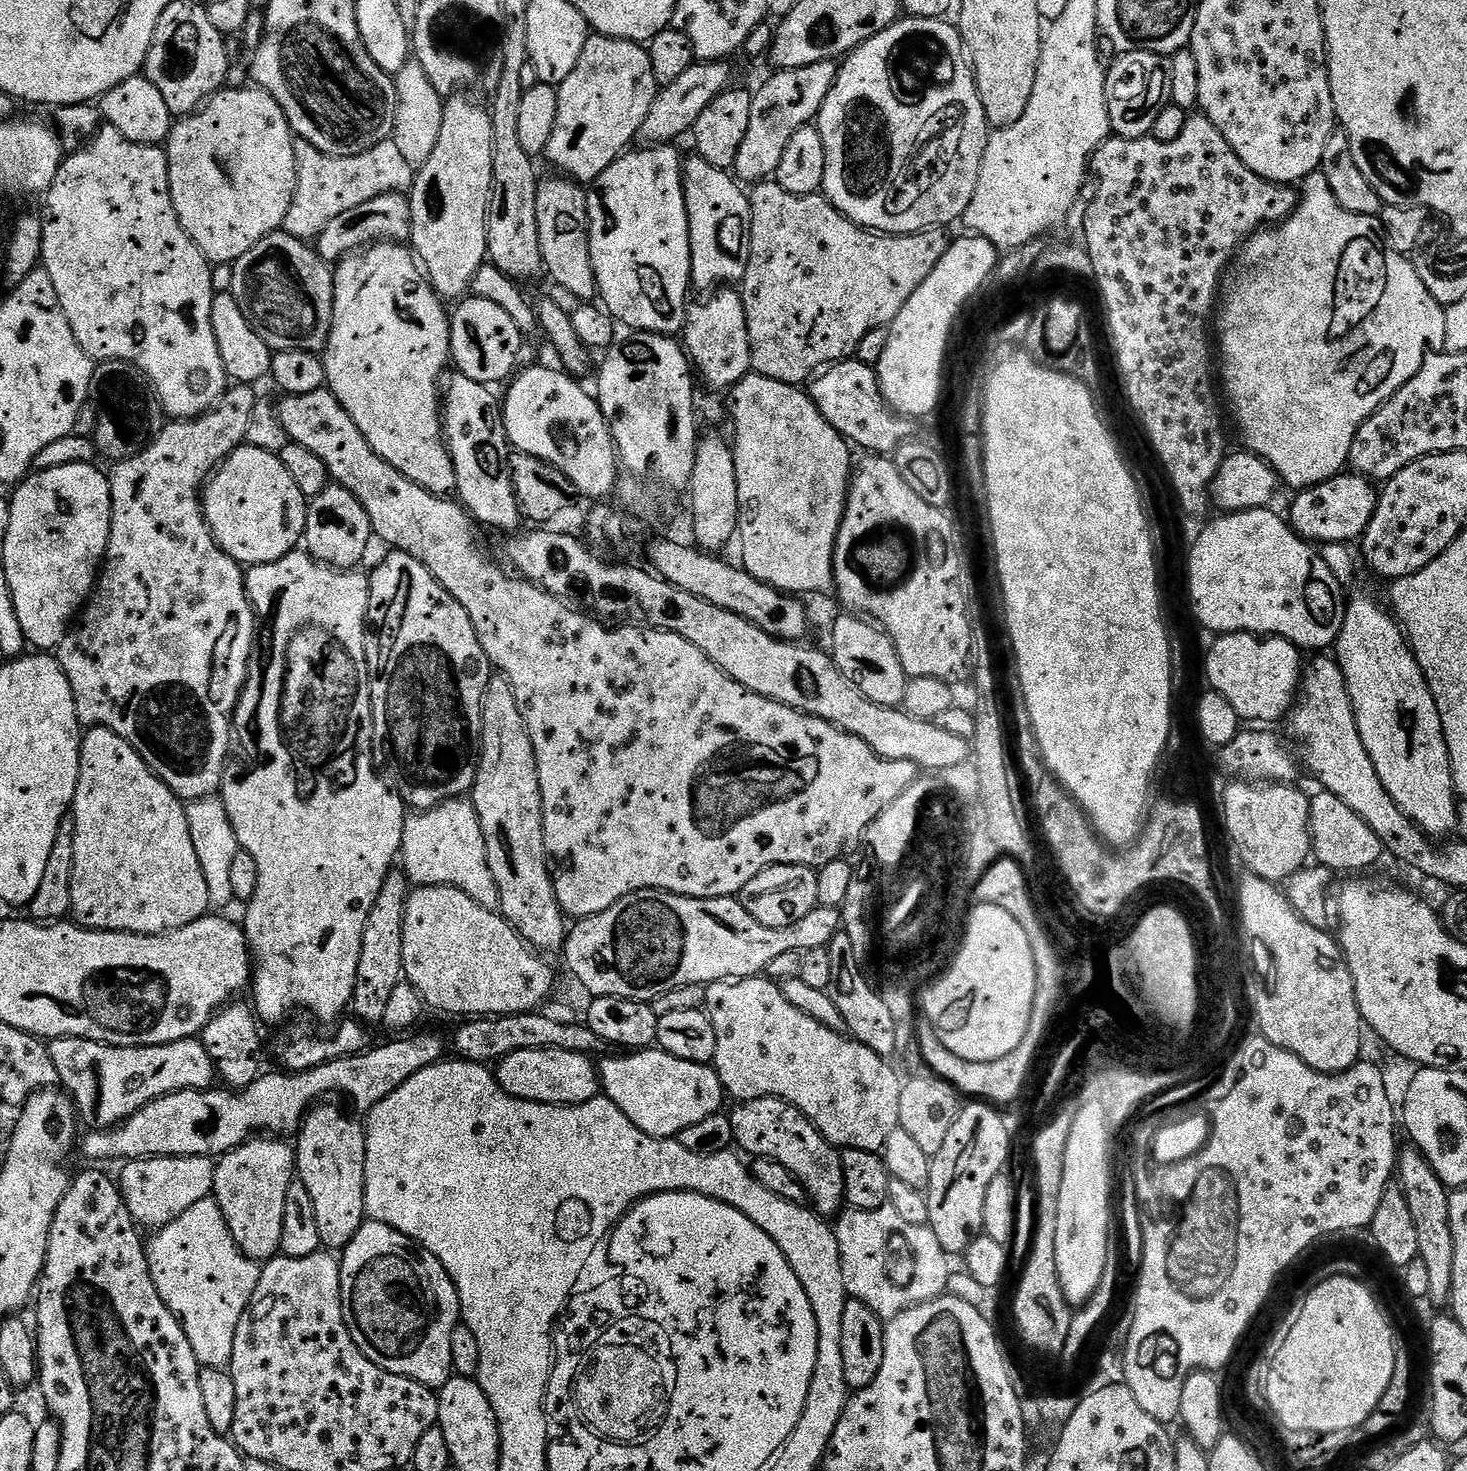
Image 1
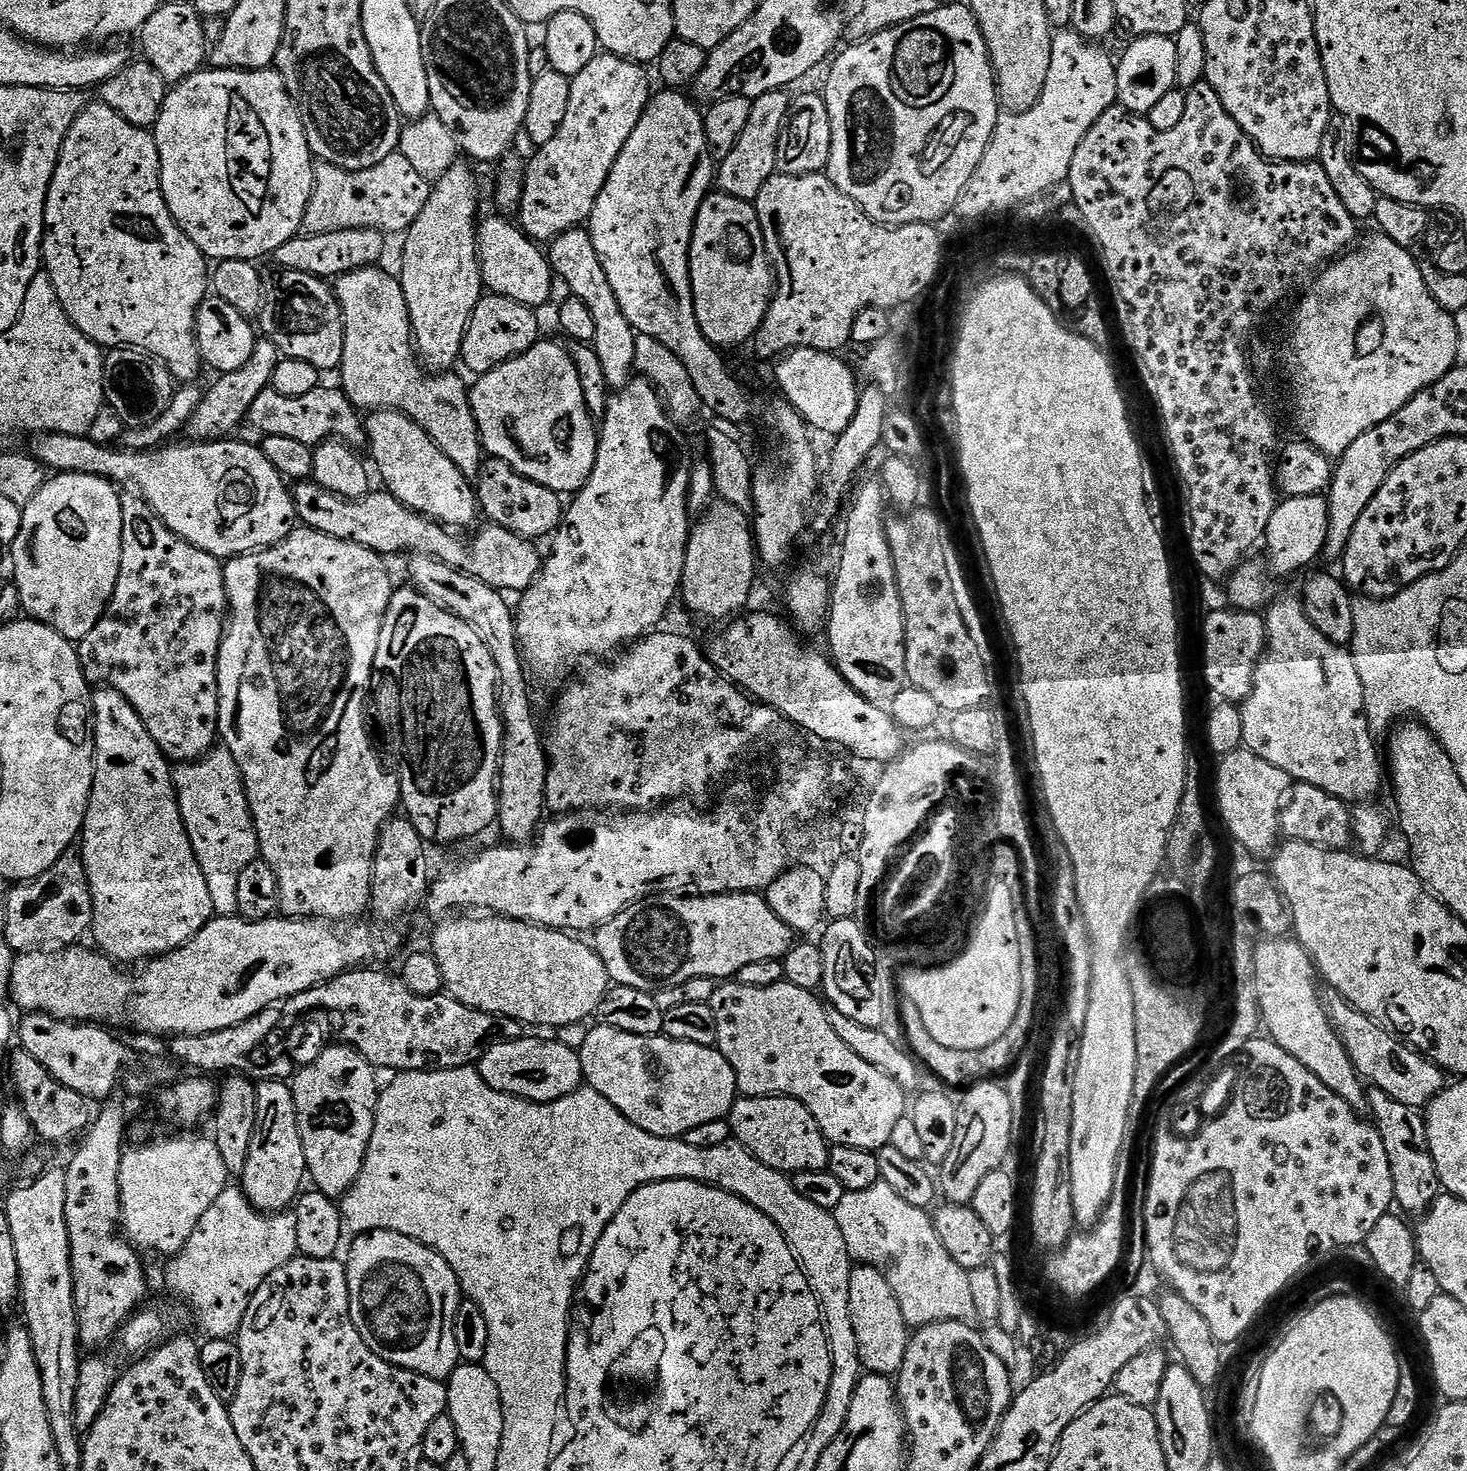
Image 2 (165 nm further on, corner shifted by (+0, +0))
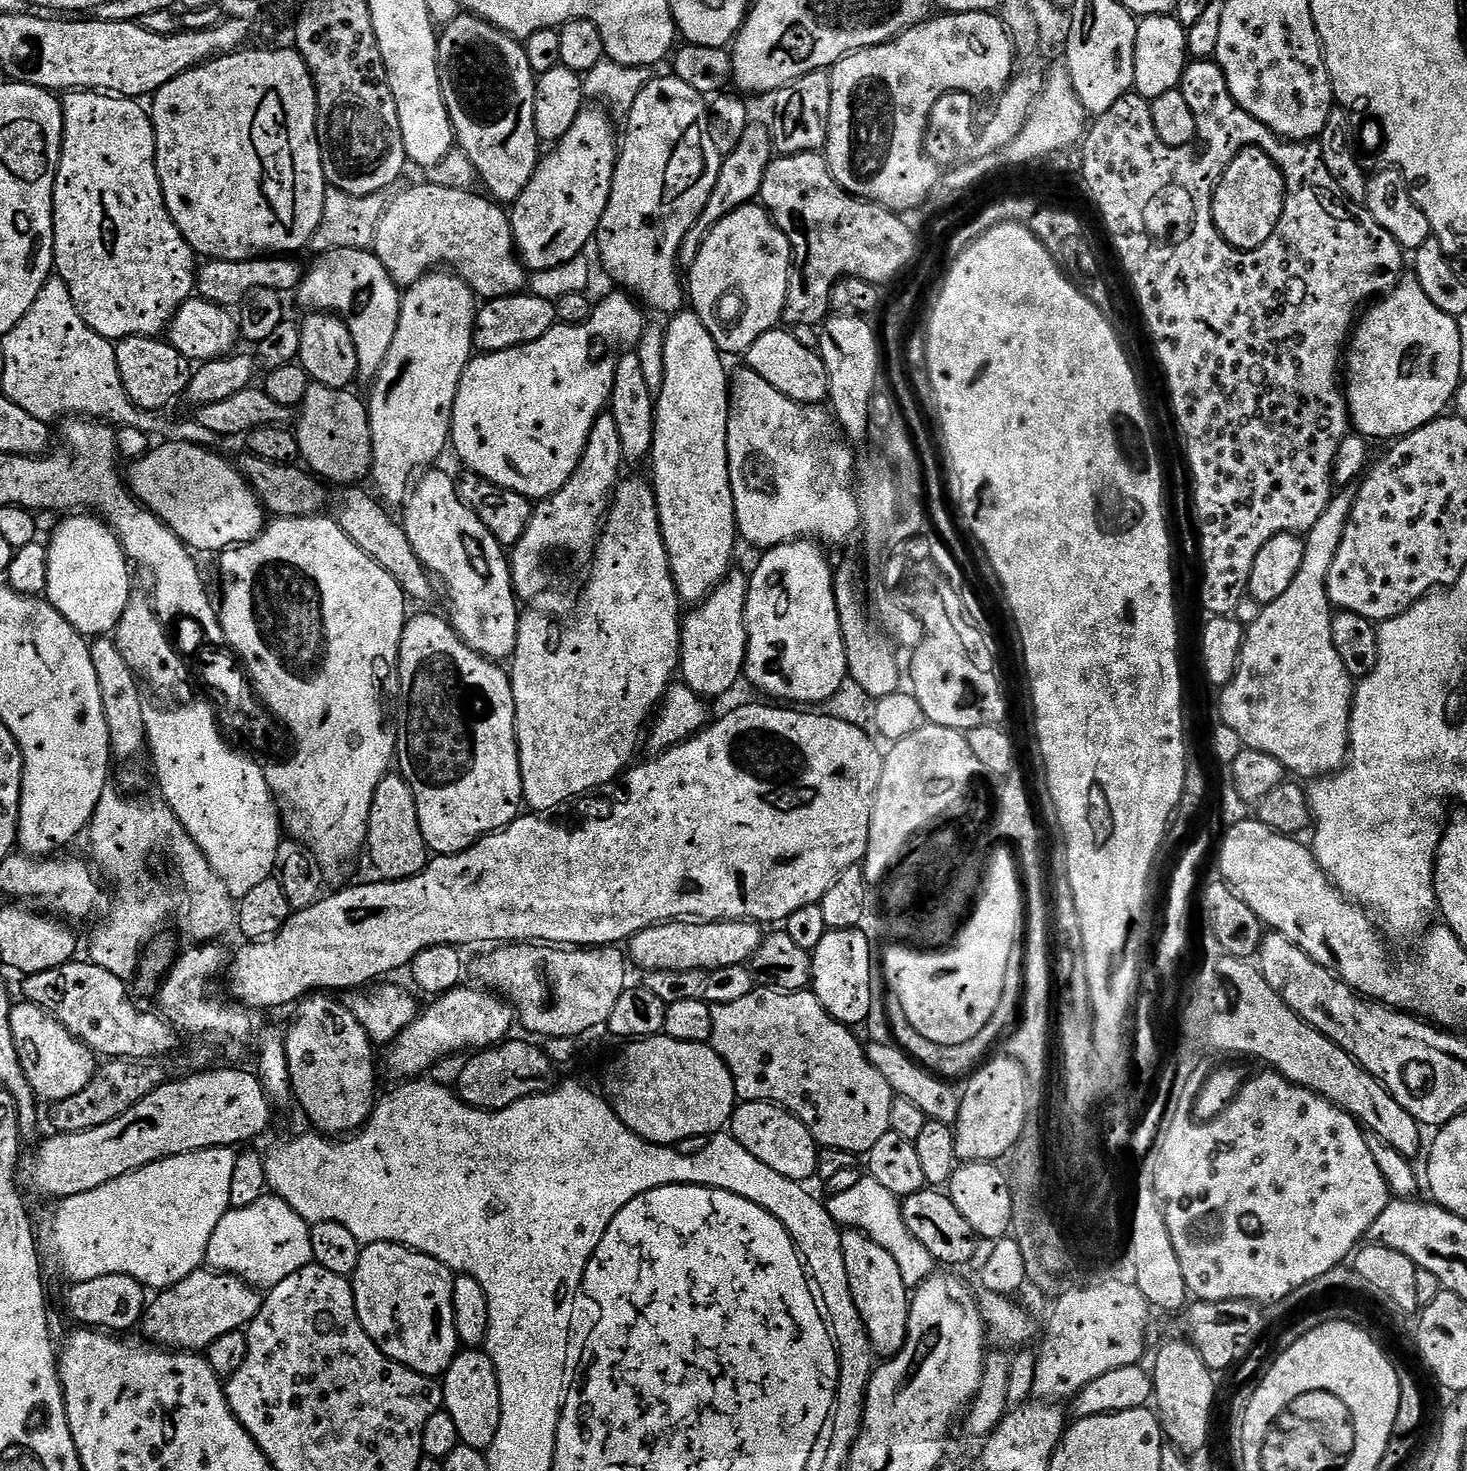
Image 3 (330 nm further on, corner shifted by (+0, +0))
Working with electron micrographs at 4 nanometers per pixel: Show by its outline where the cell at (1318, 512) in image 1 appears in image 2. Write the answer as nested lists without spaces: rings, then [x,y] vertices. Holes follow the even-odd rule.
[[[1323,495],[1289,496],[1277,503],[1274,514],[1270,514],[1270,522],[1264,531],[1263,547],[1268,547],[1268,564],[1280,576],[1292,576],[1303,570],[1307,564],[1321,559],[1324,551],[1324,539],[1328,537],[1328,502]]]

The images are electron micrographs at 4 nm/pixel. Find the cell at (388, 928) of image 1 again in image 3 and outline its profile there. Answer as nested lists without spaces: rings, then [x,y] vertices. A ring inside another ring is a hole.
[[[399,774],[385,776],[384,781],[374,790],[366,841],[367,856],[381,881],[405,880],[416,876],[430,859],[430,849],[422,838],[422,826],[418,822],[414,790],[410,790],[404,777]]]

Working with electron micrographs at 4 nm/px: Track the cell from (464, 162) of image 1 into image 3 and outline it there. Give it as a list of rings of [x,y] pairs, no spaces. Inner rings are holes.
[[[448,270],[429,272],[427,276],[411,284],[403,293],[394,342],[390,342],[386,362],[382,362],[380,373],[376,375],[371,385],[372,397],[367,397],[366,400],[372,435],[370,480],[376,483],[375,491],[385,505],[403,505],[408,499],[417,473],[431,469],[435,465],[432,463],[443,454],[444,447],[446,449],[449,447],[452,434],[452,411],[454,398],[458,394],[458,382],[462,382],[462,374],[474,355],[472,331],[476,325],[477,311],[476,293],[465,280]]]

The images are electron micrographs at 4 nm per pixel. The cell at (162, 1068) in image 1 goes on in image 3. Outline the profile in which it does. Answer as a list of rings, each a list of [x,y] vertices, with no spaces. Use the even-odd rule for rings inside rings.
[[[16,1002],[10,1014],[10,1030],[14,1030],[14,1046],[18,1046],[18,1062],[22,1062],[22,1070],[26,1072],[26,1082],[34,1090],[37,1101],[55,1102],[62,1098],[70,1098],[78,1094],[78,1090],[86,1090],[98,1071],[98,1057],[95,1052],[62,1026],[46,1010],[37,1004]]]

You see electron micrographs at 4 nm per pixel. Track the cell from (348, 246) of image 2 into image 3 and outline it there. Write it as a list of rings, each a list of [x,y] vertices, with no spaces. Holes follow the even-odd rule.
[[[272,254],[251,260],[213,260],[199,265],[195,291],[205,300],[221,306],[240,306],[252,292],[268,289],[277,294],[295,293],[304,278],[305,269],[288,254]]]

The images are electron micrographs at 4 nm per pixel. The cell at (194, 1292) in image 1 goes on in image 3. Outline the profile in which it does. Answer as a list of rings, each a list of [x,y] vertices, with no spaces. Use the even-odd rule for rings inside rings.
[[[265,1194],[258,1198],[258,1202],[250,1202],[250,1206],[229,1208],[222,1222],[214,1226],[214,1234],[210,1234],[206,1264],[215,1271],[229,1272],[230,1275],[237,1276],[257,1290],[271,1290],[278,1286],[278,1282],[290,1278],[290,1274],[298,1274],[298,1270],[313,1263],[311,1237],[311,1227],[297,1212],[290,1210],[284,1199],[275,1194]]]

